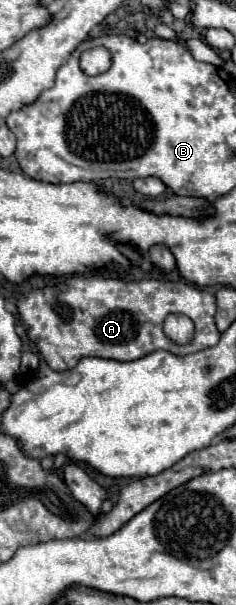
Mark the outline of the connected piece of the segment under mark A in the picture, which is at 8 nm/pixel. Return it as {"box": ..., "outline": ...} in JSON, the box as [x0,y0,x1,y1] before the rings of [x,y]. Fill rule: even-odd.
{"box":[16,275,220,371],"outline":[[[72,275],[62,287],[32,289],[28,295],[20,297],[16,305],[28,339],[38,347],[40,355],[54,371],[72,369],[88,355],[114,361],[136,361],[154,351],[170,351],[184,357],[216,345],[220,339],[214,323],[214,293],[164,277],[124,281],[98,275]],[[168,313],[182,313],[194,321],[196,335],[188,345],[180,347],[162,333],[162,323]]]}

